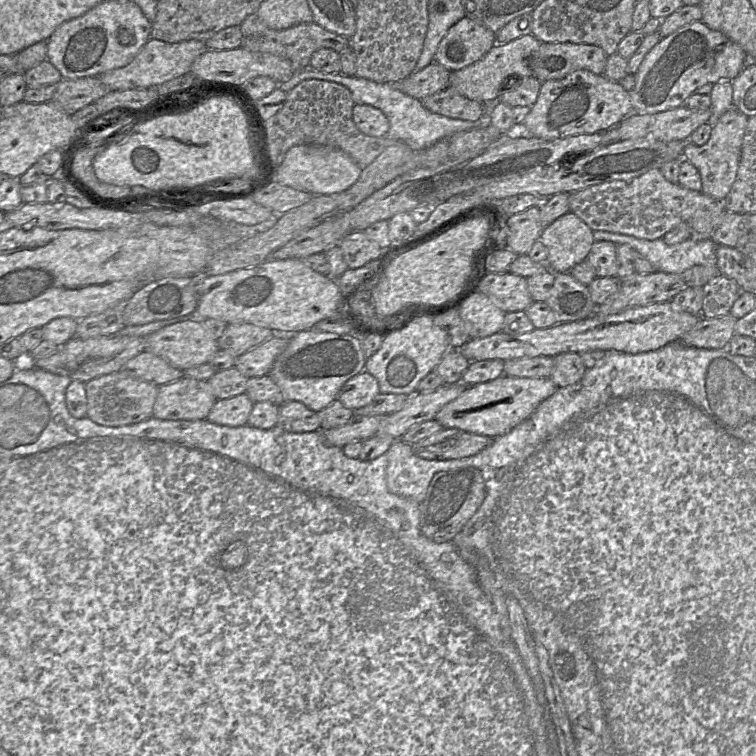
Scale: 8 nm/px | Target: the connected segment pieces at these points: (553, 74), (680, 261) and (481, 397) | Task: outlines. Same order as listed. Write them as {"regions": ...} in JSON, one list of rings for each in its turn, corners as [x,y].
{"regions":[[[[542,43],[532,61],[533,76],[542,83],[580,69],[603,75],[607,58],[605,51],[593,44]]],[[[593,231],[594,241],[610,241],[615,245],[627,244],[642,254],[656,272],[681,273],[695,265],[717,265],[718,244],[711,238],[688,238],[668,245],[662,238],[638,239],[633,236],[608,231]]],[[[502,375],[486,383],[467,386],[459,397],[440,409],[435,419],[443,428],[456,428],[495,438],[508,433],[530,417],[539,404],[554,394],[557,389],[558,387],[550,378]]]]}

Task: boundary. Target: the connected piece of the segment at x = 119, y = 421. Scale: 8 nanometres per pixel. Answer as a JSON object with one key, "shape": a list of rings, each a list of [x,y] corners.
{"shape":[[[123,371],[93,378],[85,382],[86,416],[93,422],[108,427],[135,424],[146,420],[153,416],[158,387],[151,382],[141,380]]]}

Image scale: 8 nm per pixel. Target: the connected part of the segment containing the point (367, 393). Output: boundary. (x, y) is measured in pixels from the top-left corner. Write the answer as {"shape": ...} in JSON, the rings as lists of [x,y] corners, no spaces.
{"shape":[[[364,370],[345,382],[337,400],[354,411],[369,404],[379,393],[377,379]]]}

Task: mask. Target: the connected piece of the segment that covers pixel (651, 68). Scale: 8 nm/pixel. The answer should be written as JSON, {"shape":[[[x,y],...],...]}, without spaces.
{"shape":[[[694,21],[663,37],[645,56],[635,75],[635,86],[629,92],[634,113],[654,114],[682,106],[695,89],[717,83],[721,79],[733,80],[744,68],[746,52],[723,33],[710,29],[705,23]]]}

